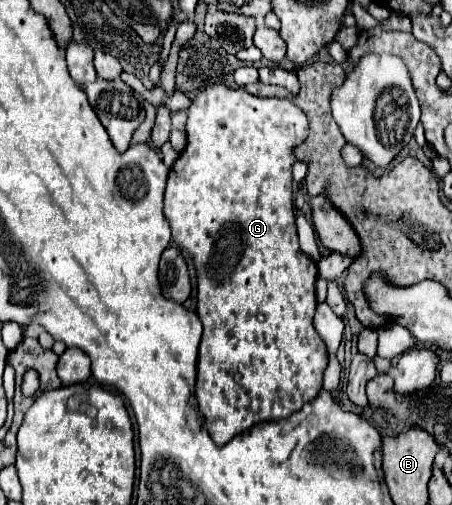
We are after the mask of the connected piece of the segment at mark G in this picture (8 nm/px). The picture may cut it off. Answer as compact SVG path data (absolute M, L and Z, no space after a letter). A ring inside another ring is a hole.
M213 84L205 90L199 90L187 110L187 146L175 160L169 170L167 190L165 190L165 216L171 222L171 232L175 244L193 256L197 268L197 314L203 322L203 340L199 348L199 366L197 366L197 386L195 396L199 402L199 410L207 420L207 430L217 444L227 444L233 436L241 434L243 430L267 422L267 420L281 420L291 416L293 412L301 410L301 406L313 400L323 384L323 372L327 368L327 348L325 342L317 336L313 328L313 314L317 308L315 300L315 280L317 268L315 262L309 260L297 240L295 230L295 210L293 210L293 194L291 194L291 168L295 164L293 150L297 144L305 140L309 134L309 124L305 112L297 108L287 98L255 98L243 88L231 88L225 84Z

